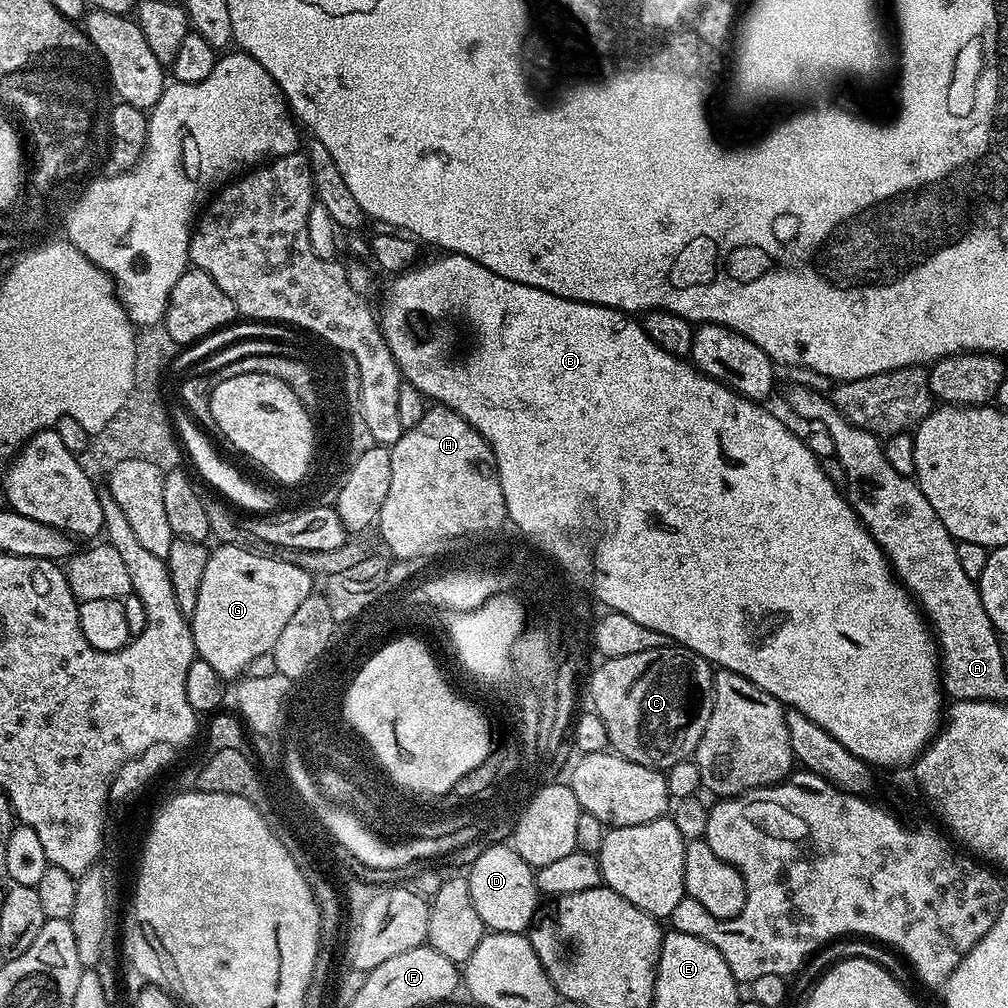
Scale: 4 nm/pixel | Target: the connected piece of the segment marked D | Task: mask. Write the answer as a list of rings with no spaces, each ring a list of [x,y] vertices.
[[[492,842],[485,852],[476,856],[472,869],[466,872],[470,886],[470,898],[474,898],[474,907],[478,909],[478,918],[482,918],[485,929],[493,932],[518,932],[527,933],[532,926],[532,921],[538,915],[538,893],[536,890],[536,874],[534,869],[520,857],[515,848],[504,842]]]

